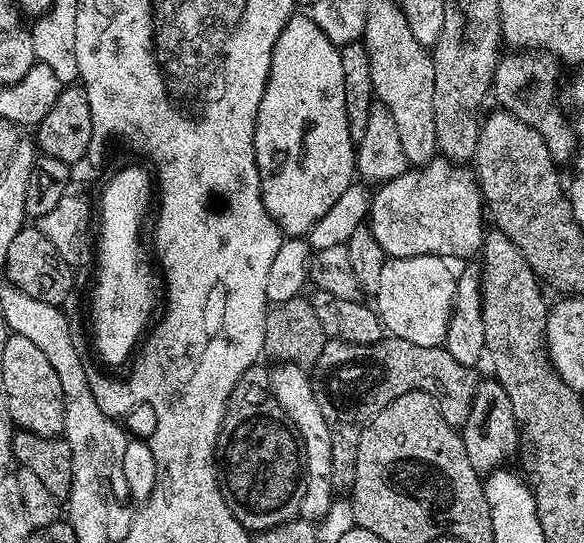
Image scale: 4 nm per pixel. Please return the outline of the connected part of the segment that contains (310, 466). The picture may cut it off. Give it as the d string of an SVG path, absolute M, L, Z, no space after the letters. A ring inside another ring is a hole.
M282 362L279 368L271 367L270 390L274 393L278 407L282 409L289 423L296 429L300 437L300 448L304 453L304 487L301 489L301 515L311 522L318 522L321 516L330 512L330 503L334 500L336 485L334 467L332 466L332 442L328 422L324 422L324 414L320 414L320 406L316 406L316 394L310 385L310 372L305 367L293 362Z

